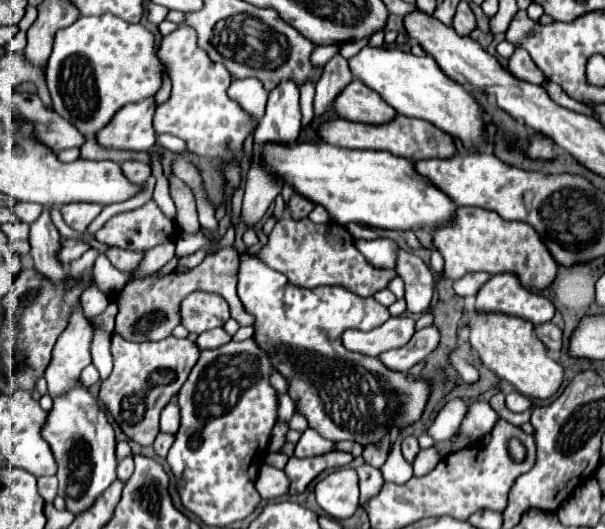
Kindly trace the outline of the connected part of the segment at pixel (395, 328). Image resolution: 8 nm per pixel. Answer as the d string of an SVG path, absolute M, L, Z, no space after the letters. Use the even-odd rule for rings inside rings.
M407 316L389 318L383 326L361 332L361 330L347 330L343 334L343 346L353 352L361 352L365 356L379 356L391 348L405 346L411 336L415 334L415 320Z

